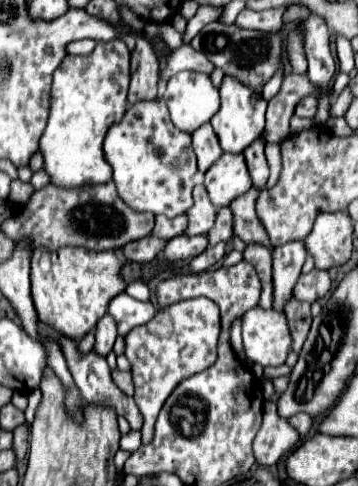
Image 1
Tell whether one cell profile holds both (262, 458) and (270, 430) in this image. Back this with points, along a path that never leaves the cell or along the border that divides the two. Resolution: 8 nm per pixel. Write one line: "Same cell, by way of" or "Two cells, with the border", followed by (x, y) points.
Same cell, by way of (267, 461), (278, 439)

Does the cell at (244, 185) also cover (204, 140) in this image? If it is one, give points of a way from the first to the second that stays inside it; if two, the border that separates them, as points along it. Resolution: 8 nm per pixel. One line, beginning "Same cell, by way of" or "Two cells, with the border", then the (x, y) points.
Two cells, with the border (202, 176), (214, 164), (216, 164), (218, 160), (220, 160), (224, 152)

